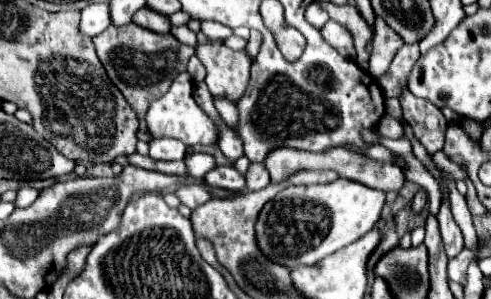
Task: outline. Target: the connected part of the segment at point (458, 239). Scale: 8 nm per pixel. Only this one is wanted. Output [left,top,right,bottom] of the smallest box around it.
[438,197,464,259]

